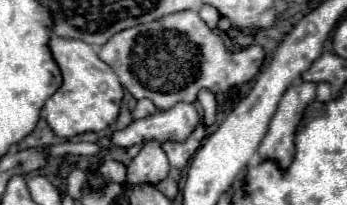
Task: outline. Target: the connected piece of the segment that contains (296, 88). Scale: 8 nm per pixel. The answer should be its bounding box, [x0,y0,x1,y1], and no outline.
[258,80,316,168]

